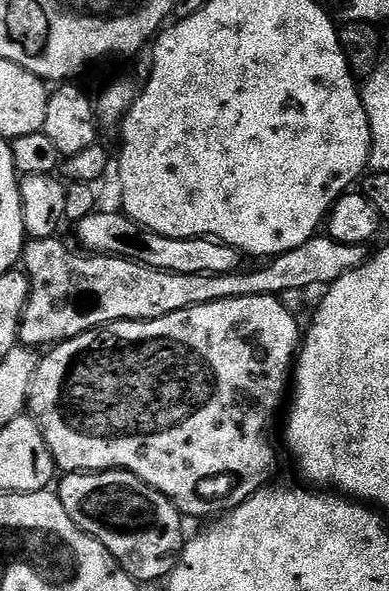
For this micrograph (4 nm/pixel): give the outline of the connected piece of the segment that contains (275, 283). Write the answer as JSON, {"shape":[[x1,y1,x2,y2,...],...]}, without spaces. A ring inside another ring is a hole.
{"shape":[[61,236,29,238,26,241,23,269,29,275,31,296,23,312,20,345,49,348,58,342,66,342,68,338,94,330,96,326,105,326,108,322,146,322,159,316,171,316,171,312,179,312,183,308,211,304,219,300,235,300,243,296,286,296,285,294,293,294,296,290,309,290,312,286,328,288,335,280,339,280,339,276,347,276,347,272,359,268,371,256,368,245,343,244,328,236,315,236,307,240,307,244,299,244,299,248,291,248,291,252,283,252,276,258,268,259,264,264,258,265,261,266,258,270,242,268,230,274,183,276,156,270,143,265,142,262,132,262,126,258,82,252,76,245,73,246,68,246]]}

